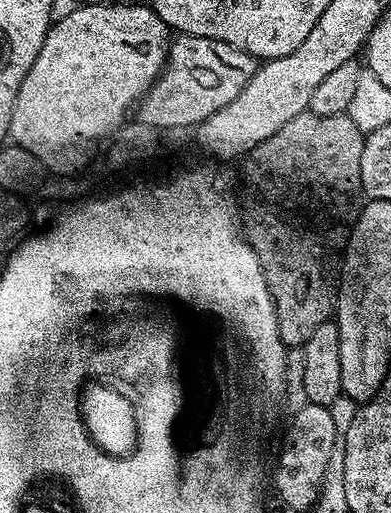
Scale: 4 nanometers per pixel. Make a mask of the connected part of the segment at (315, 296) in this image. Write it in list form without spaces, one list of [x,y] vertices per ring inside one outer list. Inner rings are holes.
[[[305,113],[301,116],[293,116],[289,124],[284,124],[269,140],[257,144],[242,159],[243,174],[247,177],[247,182],[251,185],[251,198],[259,202],[256,206],[251,206],[247,210],[247,215],[242,215],[241,226],[245,231],[245,237],[248,244],[251,245],[251,251],[259,258],[259,268],[263,272],[263,279],[268,288],[268,294],[271,297],[272,304],[275,306],[275,316],[277,328],[279,329],[279,339],[283,345],[288,348],[301,348],[313,336],[321,324],[332,321],[337,305],[337,275],[341,270],[341,259],[345,253],[345,247],[350,239],[351,232],[355,228],[355,221],[359,219],[359,213],[362,212],[365,205],[365,195],[361,182],[361,154],[365,132],[353,124],[351,115],[334,114],[333,116],[321,116],[320,114]]]

